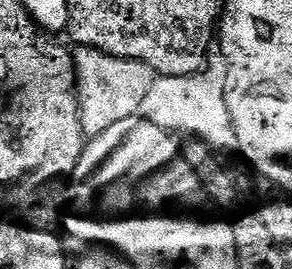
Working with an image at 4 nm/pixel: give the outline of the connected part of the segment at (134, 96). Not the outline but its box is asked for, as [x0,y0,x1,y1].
[73,47,155,138]

